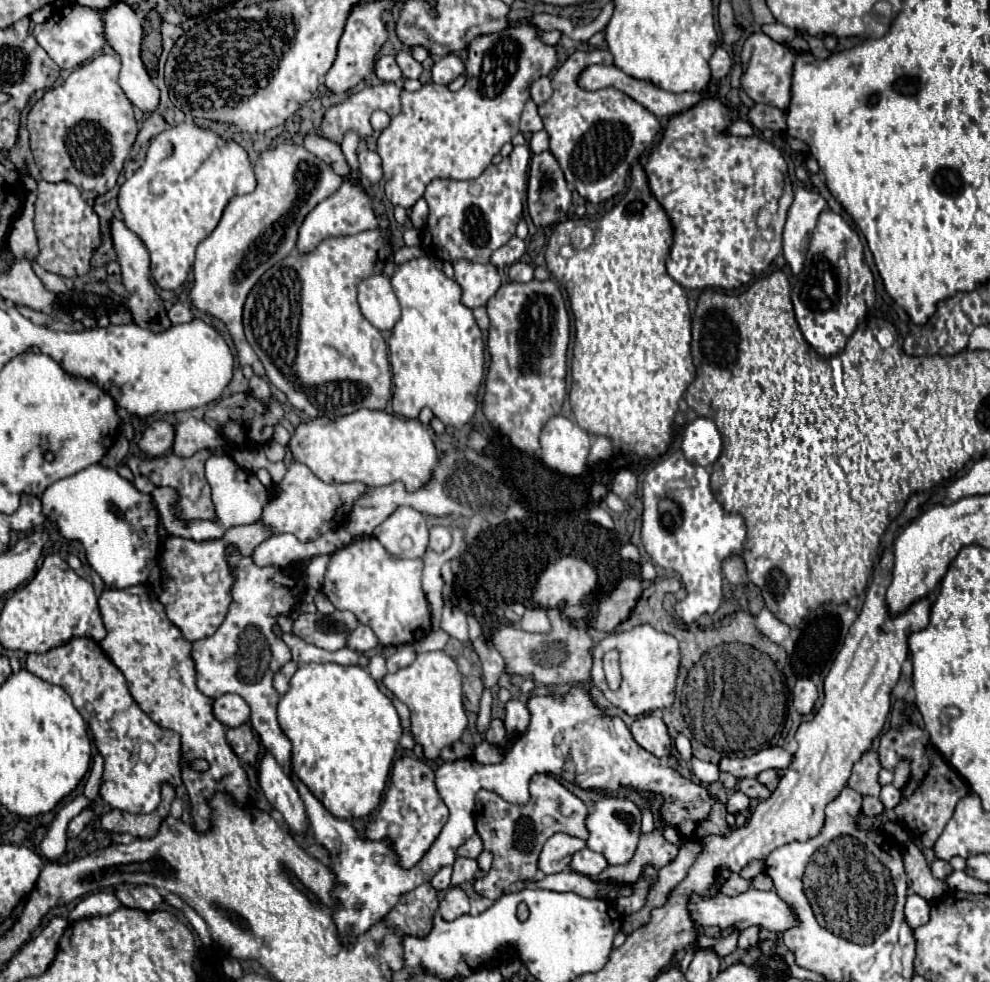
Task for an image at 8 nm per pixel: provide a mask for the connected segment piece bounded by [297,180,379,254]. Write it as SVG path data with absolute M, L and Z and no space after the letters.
M345 180L339 190L335 194L331 194L329 198L325 198L323 202L319 202L303 220L301 228L299 228L299 238L297 238L297 252L299 254L307 254L311 250L315 250L315 246L319 246L319 242L333 238L333 236L349 236L349 234L359 234L363 230L373 230L379 226L379 218L373 212L371 206L371 198L369 194L363 190L363 186L353 184L349 180Z

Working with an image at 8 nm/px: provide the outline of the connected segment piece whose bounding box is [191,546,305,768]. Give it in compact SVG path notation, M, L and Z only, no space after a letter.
M227 546L227 562L235 576L231 588L233 602L217 632L193 642L191 656L197 670L197 686L209 698L219 698L225 692L239 694L251 706L253 730L259 734L267 752L271 752L283 768L291 768L291 742L279 728L279 694L273 688L273 676L291 660L291 650L273 632L273 626L277 616L289 616L289 612L301 604L297 592L305 592L305 582L299 570L289 572L277 566L255 566L255 562L249 556L241 556L235 546Z

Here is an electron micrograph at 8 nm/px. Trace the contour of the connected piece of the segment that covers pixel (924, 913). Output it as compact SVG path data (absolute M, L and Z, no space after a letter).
M909 894L907 902L905 902L905 918L913 930L927 924L929 922L929 904L923 898L919 898L917 894Z

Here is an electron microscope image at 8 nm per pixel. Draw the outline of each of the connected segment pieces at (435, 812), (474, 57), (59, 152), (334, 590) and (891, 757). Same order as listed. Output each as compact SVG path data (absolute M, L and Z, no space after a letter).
M403 756L393 764L387 798L383 798L383 804L375 820L367 824L365 834L369 840L391 838L393 850L399 856L401 866L411 868L429 850L429 846L433 844L433 840L439 836L441 828L445 826L447 818L449 818L449 810L437 794L435 774L431 766L413 756Z
M515 24L515 26L507 26L507 30L501 30L499 34L483 34L479 38L475 38L475 42L471 42L471 46L467 48L467 60L465 60L465 86L457 92L451 92L447 86L441 86L441 84L425 84L421 90L417 92L407 92L403 90L401 92L401 114L393 116L391 118L391 124L381 132L379 140L377 140L377 154L381 156L383 160L383 172L385 172L385 194L387 198L391 200L391 204L395 206L403 206L403 208L411 208L421 196L423 196L423 190L425 186L433 180L433 178L451 178L451 180L473 180L477 178L493 160L495 154L499 154L501 146L505 142L511 142L511 138L515 134L519 134L519 116L523 112L523 106L529 98L529 88L531 88L531 82L535 82L535 78L539 76L547 76L551 72L551 68L555 68L557 64L557 48L555 46L549 46L549 44L543 44L539 40L539 34L537 34L537 28L531 26L531 24Z
M99 54L93 60L75 68L69 78L61 86L49 88L41 100L37 100L27 114L27 130L31 134L31 150L35 156L35 164L41 170L41 176L47 182L71 182L75 184L85 200L95 200L99 194L107 192L117 184L123 162L135 142L139 132L133 106L129 98L123 94L117 74L121 62L115 54Z
M375 536L357 538L331 556L323 594L339 610L353 612L369 626L381 646L399 646L421 640L431 630L431 614L421 590L421 560L393 560Z
M905 722L899 728L889 728L881 736L877 754L879 754L881 766L891 770L891 772L895 770L895 766L901 760L907 760L909 768L911 768L909 780L901 788L899 806L889 810L887 818L891 822L903 822L903 826L909 830L913 840L917 838L917 842L921 846L933 848L933 844L941 836L945 824L951 820L957 802L969 792L969 786L967 786L965 778L943 760L939 750L935 750L935 746L931 746L931 738L929 738L927 730L919 728L913 722Z

